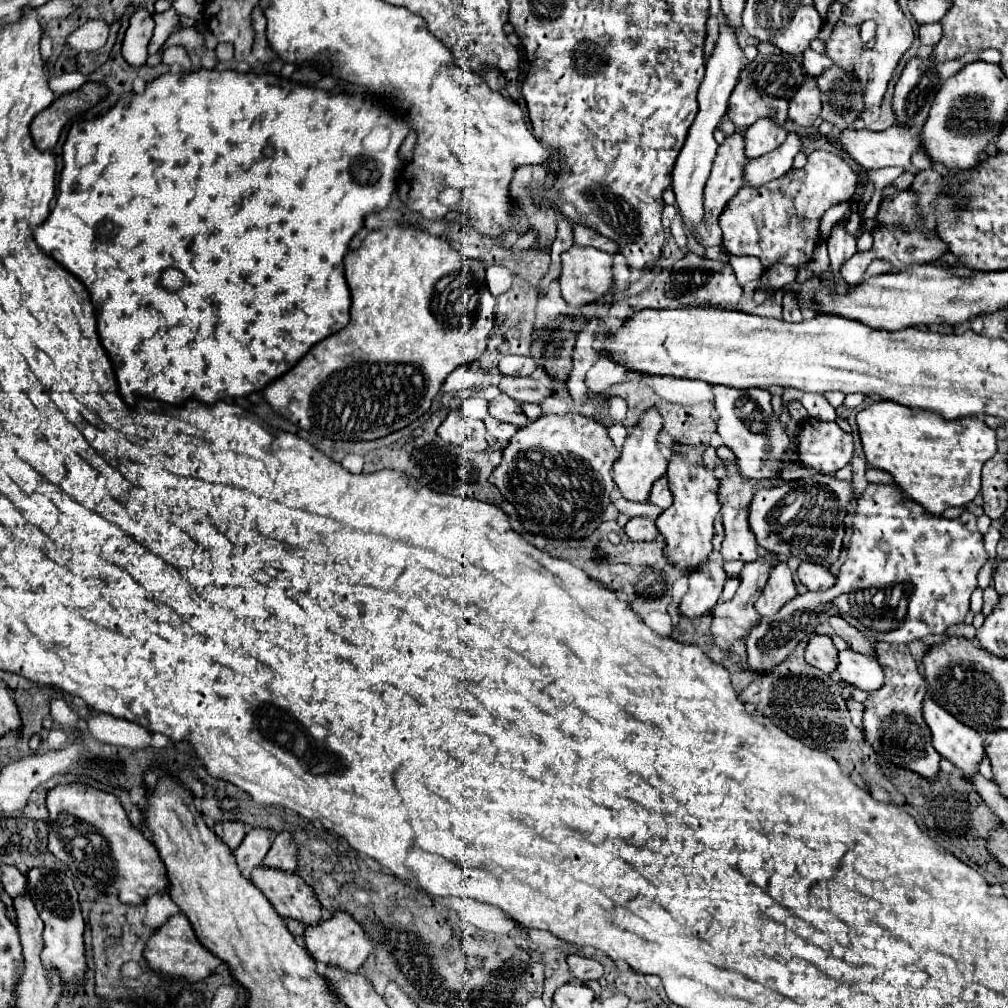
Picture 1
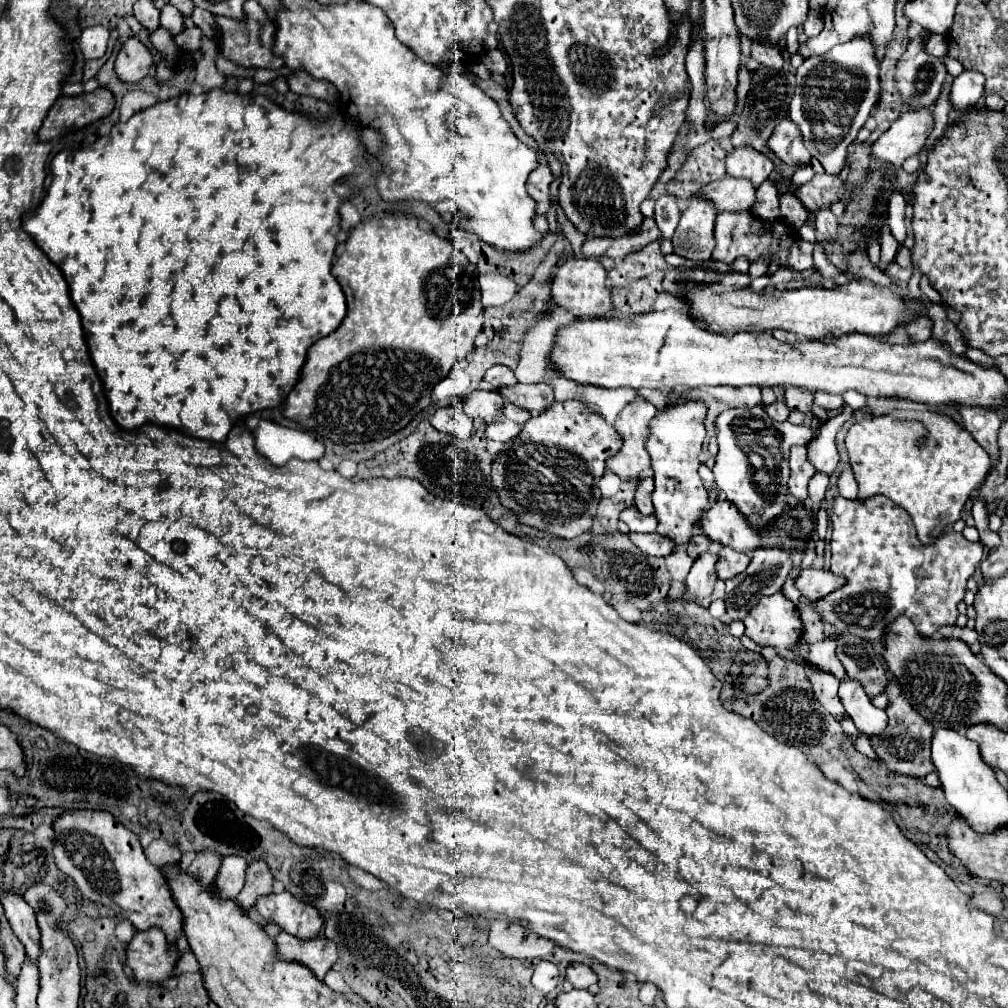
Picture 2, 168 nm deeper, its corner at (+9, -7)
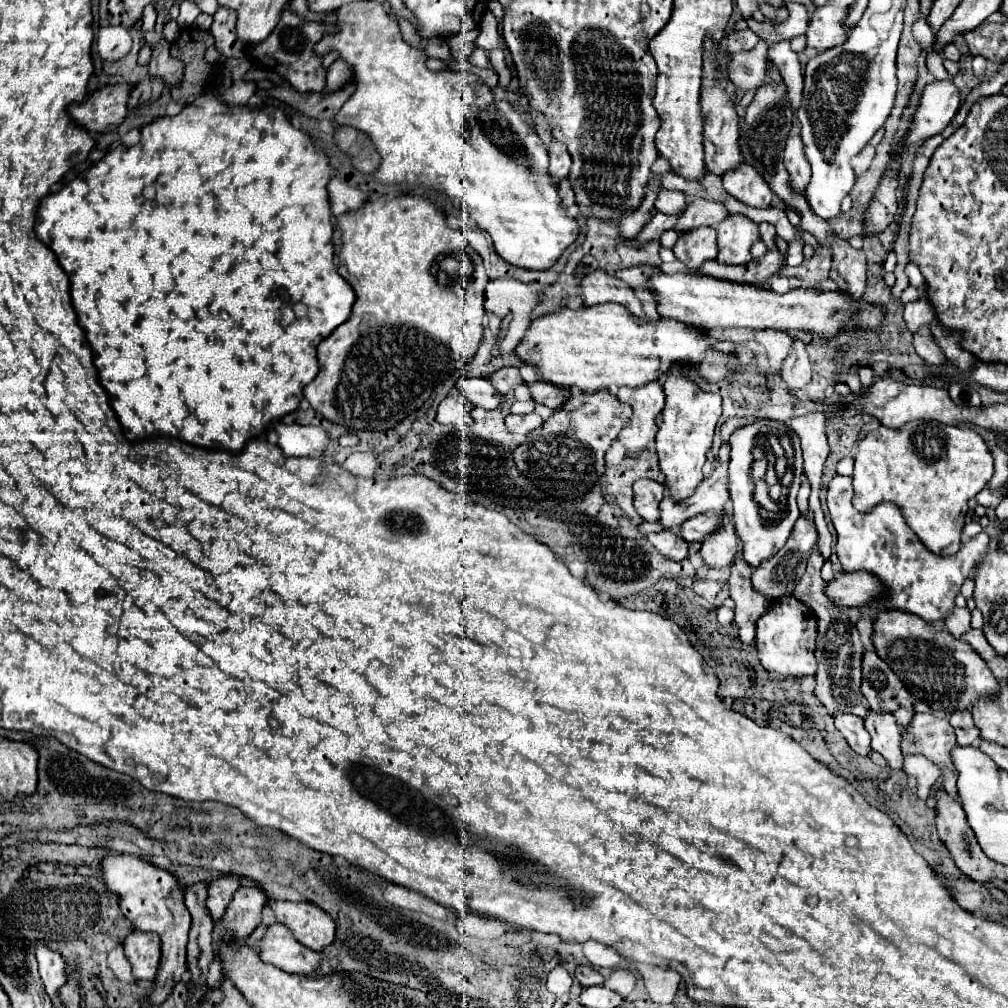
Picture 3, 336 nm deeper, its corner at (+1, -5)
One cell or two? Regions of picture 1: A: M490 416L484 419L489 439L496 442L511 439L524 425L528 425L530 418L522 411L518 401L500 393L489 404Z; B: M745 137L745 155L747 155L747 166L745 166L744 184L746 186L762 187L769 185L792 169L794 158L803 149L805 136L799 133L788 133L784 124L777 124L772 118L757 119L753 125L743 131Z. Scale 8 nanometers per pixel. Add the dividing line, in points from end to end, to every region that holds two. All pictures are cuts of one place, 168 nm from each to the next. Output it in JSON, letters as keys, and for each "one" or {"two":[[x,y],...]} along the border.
{"A":{"two":[[490,416],[513,423],[519,428]]},"B":{"two":[[788,133],[775,148],[760,156],[748,159]]}}

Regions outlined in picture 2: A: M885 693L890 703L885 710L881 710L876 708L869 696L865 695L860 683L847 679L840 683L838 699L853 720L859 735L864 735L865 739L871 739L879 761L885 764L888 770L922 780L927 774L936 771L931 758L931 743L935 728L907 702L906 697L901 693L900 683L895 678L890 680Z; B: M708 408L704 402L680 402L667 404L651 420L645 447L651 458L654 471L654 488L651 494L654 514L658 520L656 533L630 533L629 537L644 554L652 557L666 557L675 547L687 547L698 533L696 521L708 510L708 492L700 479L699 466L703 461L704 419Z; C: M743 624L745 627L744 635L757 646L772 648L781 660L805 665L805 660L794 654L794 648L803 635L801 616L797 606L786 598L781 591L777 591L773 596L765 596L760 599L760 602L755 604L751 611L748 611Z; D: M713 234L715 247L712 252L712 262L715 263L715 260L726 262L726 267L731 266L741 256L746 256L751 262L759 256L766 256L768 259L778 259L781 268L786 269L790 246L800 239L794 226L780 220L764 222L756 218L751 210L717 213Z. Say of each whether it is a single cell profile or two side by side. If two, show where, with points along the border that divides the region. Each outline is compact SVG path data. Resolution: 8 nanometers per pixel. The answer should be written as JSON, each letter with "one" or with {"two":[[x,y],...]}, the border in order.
{"A":{"two":[[885,710],[887,714],[886,727],[881,735],[876,735],[871,739]]},"B":{"two":[[656,533],[665,535],[675,546]]},"C":"one","D":"one"}

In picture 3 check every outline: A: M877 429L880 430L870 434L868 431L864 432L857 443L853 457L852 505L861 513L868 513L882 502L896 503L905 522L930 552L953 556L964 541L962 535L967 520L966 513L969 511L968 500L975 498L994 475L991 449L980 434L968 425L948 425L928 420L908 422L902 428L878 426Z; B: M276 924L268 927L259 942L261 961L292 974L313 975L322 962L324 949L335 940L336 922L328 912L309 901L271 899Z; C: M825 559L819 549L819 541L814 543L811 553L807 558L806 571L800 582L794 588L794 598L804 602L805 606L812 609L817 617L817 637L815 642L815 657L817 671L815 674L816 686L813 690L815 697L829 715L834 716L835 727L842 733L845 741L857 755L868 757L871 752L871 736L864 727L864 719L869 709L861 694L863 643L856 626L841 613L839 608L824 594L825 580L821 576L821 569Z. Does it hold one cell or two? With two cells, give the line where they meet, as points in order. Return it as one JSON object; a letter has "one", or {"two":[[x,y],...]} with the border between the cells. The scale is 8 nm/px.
{"A":"one","B":{"two":[[276,923],[282,923],[298,941],[309,948],[323,951]]},"C":{"two":[[833,715],[836,712],[850,712],[863,719]]}}

